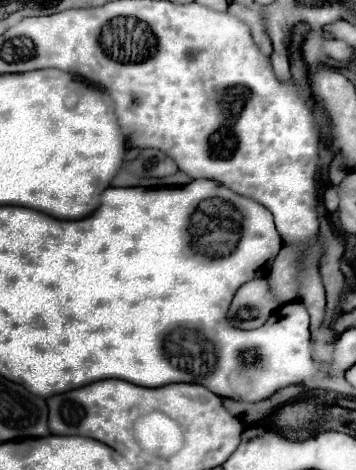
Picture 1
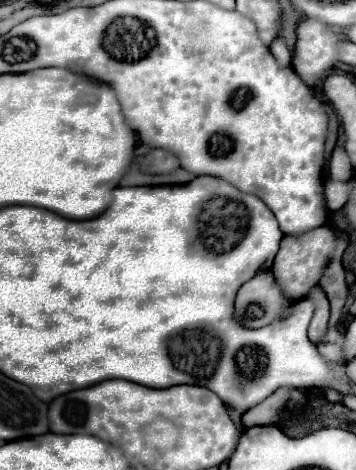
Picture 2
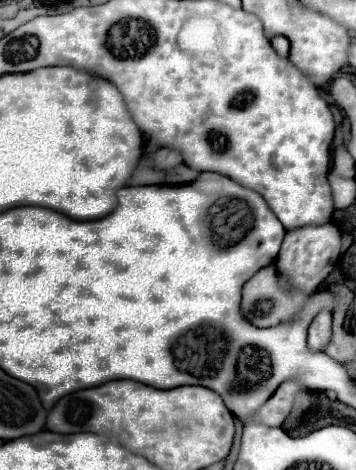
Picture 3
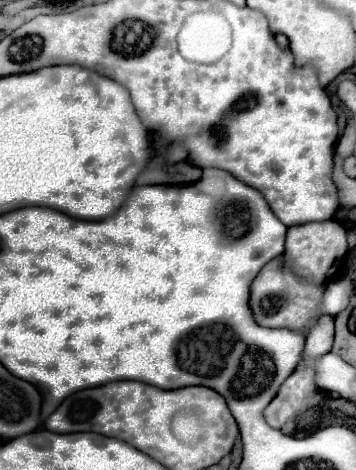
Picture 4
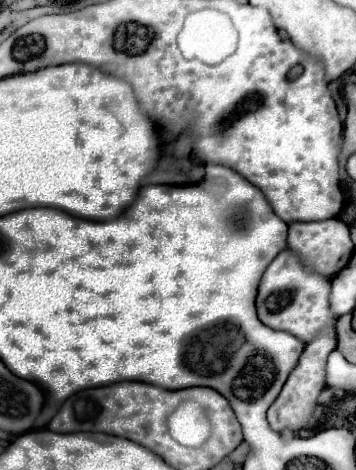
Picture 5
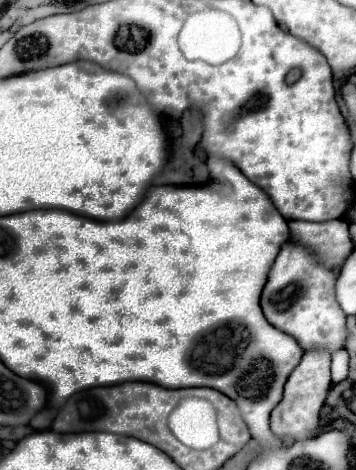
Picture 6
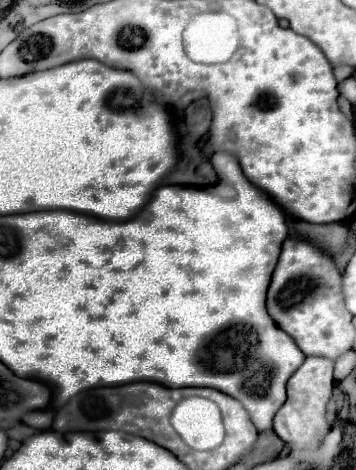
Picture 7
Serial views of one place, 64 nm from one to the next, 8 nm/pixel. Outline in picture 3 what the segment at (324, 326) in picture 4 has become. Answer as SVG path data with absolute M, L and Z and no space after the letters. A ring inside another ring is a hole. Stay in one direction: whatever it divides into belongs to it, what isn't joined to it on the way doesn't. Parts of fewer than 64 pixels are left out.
M320 310L308 328L308 346L316 352L324 350L324 346L330 340L330 334L332 334L330 328L332 328L332 312Z

